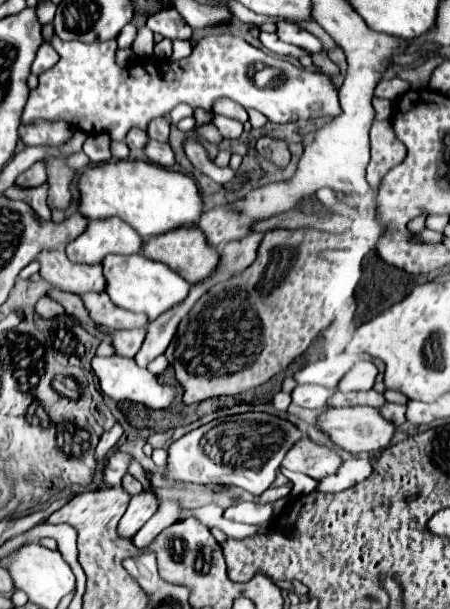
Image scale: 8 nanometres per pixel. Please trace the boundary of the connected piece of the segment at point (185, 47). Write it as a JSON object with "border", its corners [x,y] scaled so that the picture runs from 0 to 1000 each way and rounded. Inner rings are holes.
{"border":[[[387,67],[387,87],[382,87],[382,97],[378,100],[391,100],[391,97],[409,97],[409,94],[418,94],[422,90],[422,84],[427,84],[427,74],[422,71],[413,71],[413,67]]]}

